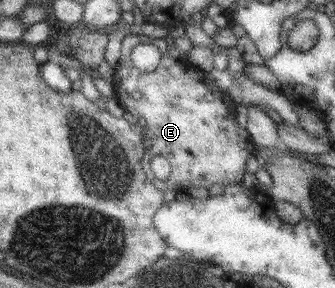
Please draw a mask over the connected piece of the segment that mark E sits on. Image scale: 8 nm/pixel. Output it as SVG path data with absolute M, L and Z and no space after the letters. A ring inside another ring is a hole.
M126 34L121 40L121 55L113 68L113 83L115 85L115 97L123 110L129 112L135 118L142 118L145 122L145 136L150 140L150 148L145 149L141 158L141 168L146 178L164 192L166 189L189 190L190 187L203 186L208 189L212 184L241 184L245 172L246 160L255 154L255 147L251 142L248 131L238 124L235 118L235 106L233 100L226 91L216 88L202 70L182 58L168 56L168 46L164 38L152 38L141 34ZM136 44L153 44L162 52L162 58L158 66L152 72L140 72L134 68L130 60L132 47ZM153 156L163 156L167 159L170 172L166 181L160 181L150 171L150 159Z

